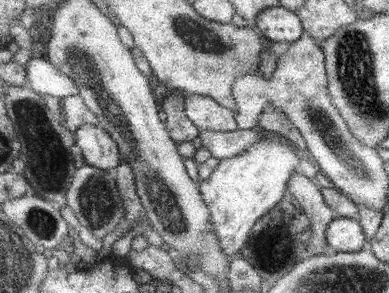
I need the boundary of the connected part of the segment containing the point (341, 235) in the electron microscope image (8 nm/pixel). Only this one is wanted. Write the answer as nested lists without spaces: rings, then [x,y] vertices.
[[[337,216],[329,225],[327,243],[337,252],[355,253],[368,248],[367,236],[358,218]]]

